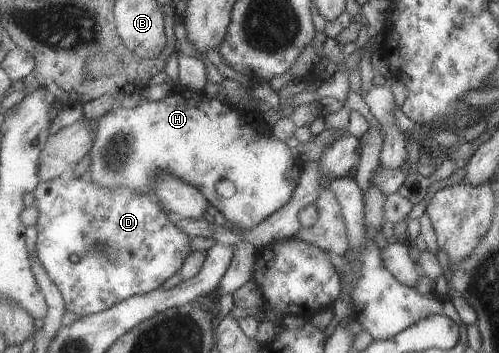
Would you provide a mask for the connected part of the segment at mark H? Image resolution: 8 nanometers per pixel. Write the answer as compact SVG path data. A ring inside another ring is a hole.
M191 89L176 95L171 93L163 101L141 98L134 108L114 107L99 120L89 121L97 127L98 141L95 141L91 151L93 166L89 176L97 185L103 189L127 187L131 191L145 193L159 203L153 191L153 177L157 177L157 173L169 173L200 189L212 211L220 211L237 229L253 229L281 207L289 205L287 201L292 198L301 177L303 161L300 154L274 135L272 127L262 115L257 111L236 108L226 100L221 101Z

